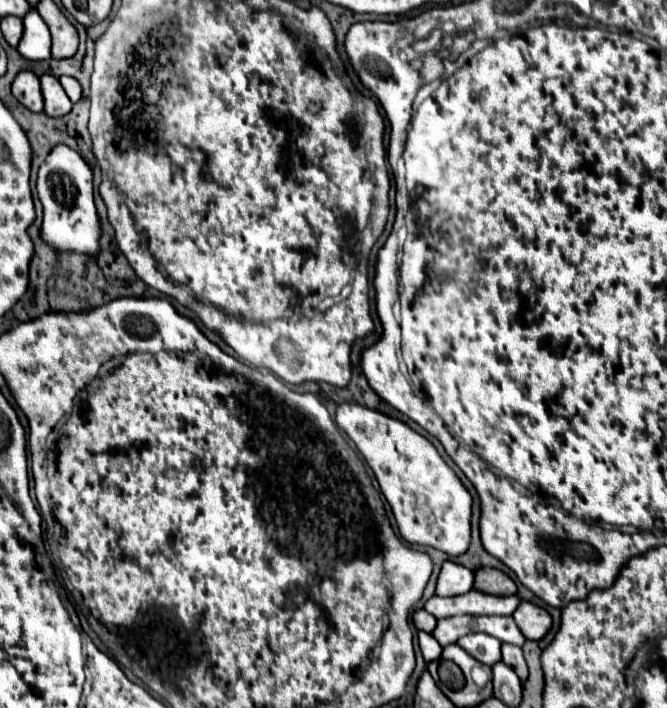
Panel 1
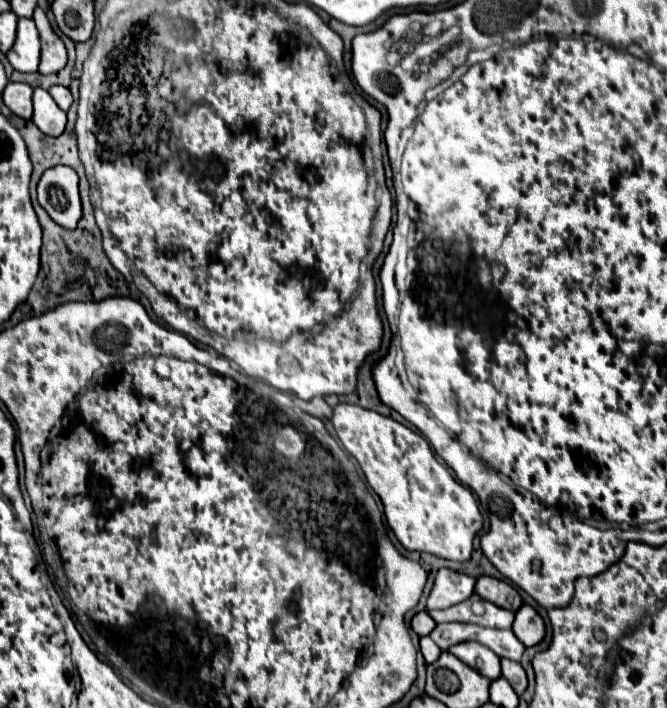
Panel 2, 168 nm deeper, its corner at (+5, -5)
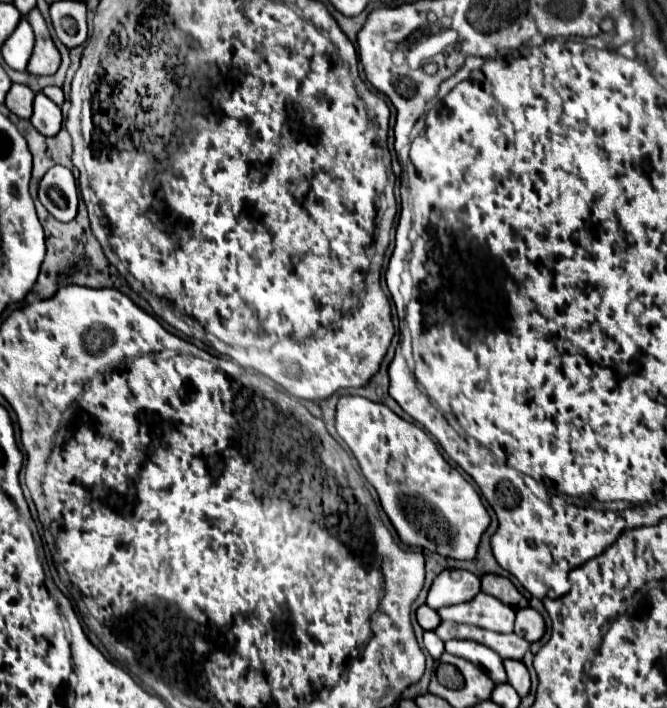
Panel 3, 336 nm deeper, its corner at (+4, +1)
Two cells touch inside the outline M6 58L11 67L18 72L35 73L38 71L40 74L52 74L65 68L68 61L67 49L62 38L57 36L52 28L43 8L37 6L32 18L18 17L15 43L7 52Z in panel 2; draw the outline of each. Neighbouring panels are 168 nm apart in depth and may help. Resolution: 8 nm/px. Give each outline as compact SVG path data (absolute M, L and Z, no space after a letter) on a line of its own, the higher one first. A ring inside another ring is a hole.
M37 6L32 19L35 21L35 26L39 31L41 42L41 56L38 72L40 72L40 74L60 72L62 68L65 68L68 61L67 49L65 49L62 38L55 33L43 8Z
M18 17L16 39L6 58L18 72L38 71L41 56L39 31L32 18Z

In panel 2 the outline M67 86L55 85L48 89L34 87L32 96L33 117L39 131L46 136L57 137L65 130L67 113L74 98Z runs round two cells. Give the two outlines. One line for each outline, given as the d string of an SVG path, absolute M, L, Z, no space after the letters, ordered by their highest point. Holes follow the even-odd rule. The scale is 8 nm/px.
M55 85L54 87L49 87L48 91L51 94L55 103L62 108L63 111L69 110L72 106L74 98L71 96L70 89L67 86Z
M34 87L32 106L32 122L46 136L60 136L66 128L65 125L69 124L66 111L59 108L48 89Z

